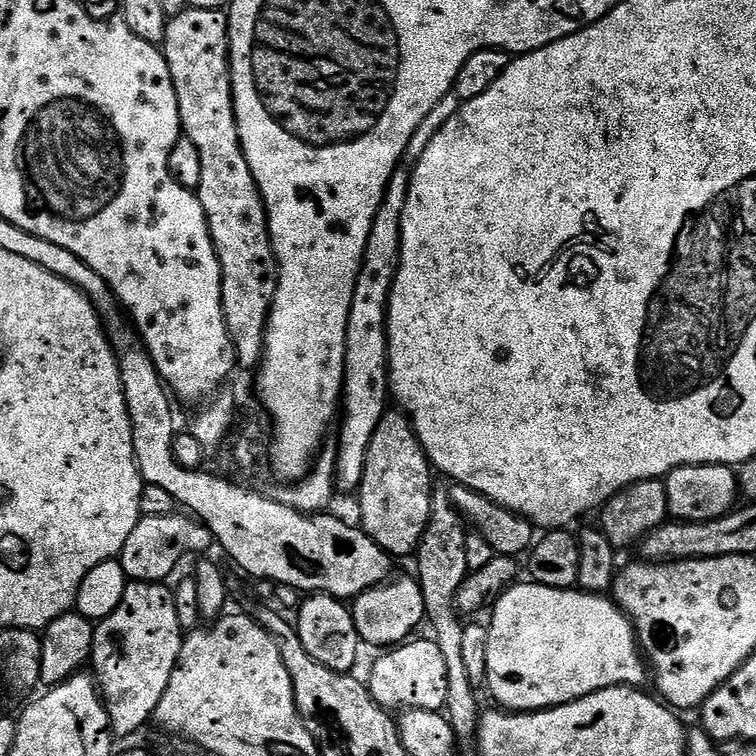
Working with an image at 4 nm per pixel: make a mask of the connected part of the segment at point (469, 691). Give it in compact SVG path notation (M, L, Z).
M437 487L432 494L432 509L426 522L426 530L422 534L420 544L416 547L415 575L420 581L420 589L424 595L424 614L427 623L432 623L431 635L436 641L438 650L442 650L442 659L446 661L446 702L443 711L448 717L457 741L471 741L480 728L482 707L476 701L477 685L470 682L470 674L466 674L466 665L462 663L462 634L464 624L456 610L456 595L464 579L468 577L466 566L466 542L469 533L466 531L464 519L460 511L448 497L448 488Z

